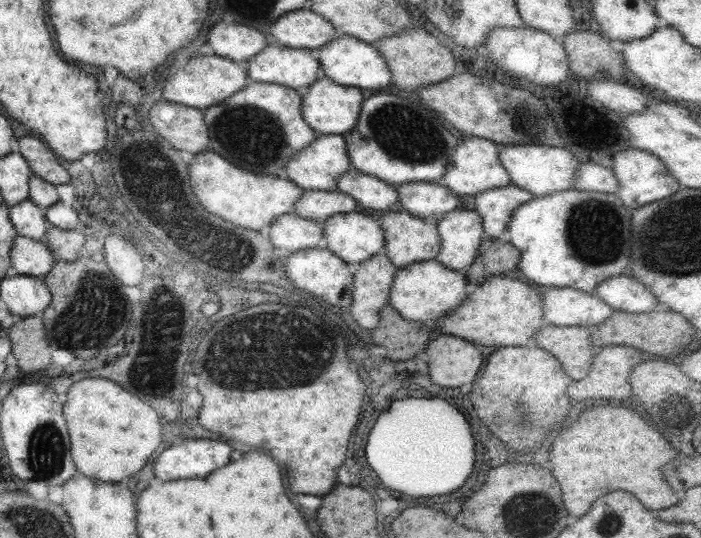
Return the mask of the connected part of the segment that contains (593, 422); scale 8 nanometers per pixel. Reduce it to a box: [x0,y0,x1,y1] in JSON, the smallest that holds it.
[549,404,678,516]

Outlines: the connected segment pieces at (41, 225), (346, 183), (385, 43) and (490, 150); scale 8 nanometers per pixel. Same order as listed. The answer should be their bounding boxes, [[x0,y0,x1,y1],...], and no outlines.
[[8,198,49,241],[336,164,397,210],[374,28,455,90],[438,138,511,195]]

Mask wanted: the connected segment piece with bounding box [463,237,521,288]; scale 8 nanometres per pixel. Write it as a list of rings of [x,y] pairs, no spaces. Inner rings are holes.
[[[484,237],[479,243],[477,257],[465,268],[464,276],[472,287],[483,283],[491,275],[503,275],[517,268],[519,250],[503,239]]]

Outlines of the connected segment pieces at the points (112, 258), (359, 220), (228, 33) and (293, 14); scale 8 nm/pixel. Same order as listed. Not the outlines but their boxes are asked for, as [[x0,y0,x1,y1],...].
[[103,236,143,286],[321,211,384,267],[207,24,267,64],[269,8,338,53]]

